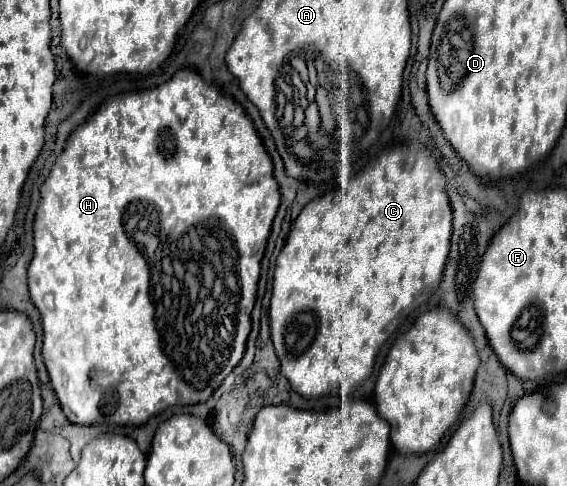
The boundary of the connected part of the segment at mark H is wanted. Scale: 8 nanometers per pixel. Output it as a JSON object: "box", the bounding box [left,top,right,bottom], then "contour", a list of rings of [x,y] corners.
{"box":[27,69,279,425],"contour":[[[179,69],[169,81],[153,89],[107,97],[97,111],[69,135],[63,153],[41,185],[41,201],[33,223],[35,253],[27,277],[31,299],[41,313],[45,367],[59,405],[71,423],[143,425],[151,415],[157,415],[171,405],[189,405],[209,399],[243,357],[245,341],[251,331],[251,311],[255,305],[261,259],[277,207],[279,185],[273,177],[273,161],[267,155],[251,117],[247,117],[245,109],[233,97],[227,97],[215,85],[205,83],[193,69]]]}

